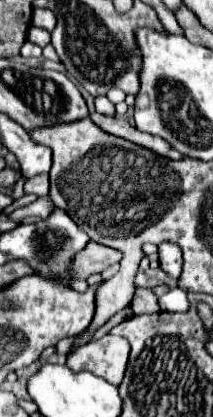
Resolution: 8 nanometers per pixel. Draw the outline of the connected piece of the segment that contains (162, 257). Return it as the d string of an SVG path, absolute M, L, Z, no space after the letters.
M161 243L159 245L159 267L173 279L179 277L181 273L181 263L183 263L183 257L181 257L181 249L173 243Z

